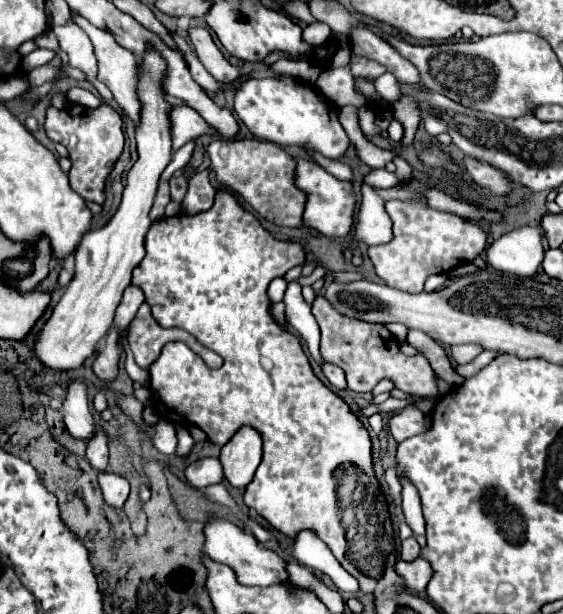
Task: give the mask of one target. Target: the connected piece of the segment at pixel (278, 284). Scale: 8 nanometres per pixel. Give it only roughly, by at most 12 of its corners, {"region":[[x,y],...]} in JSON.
{"region":[[274,278],[268,286],[272,304],[282,302],[286,292],[284,278]]}

